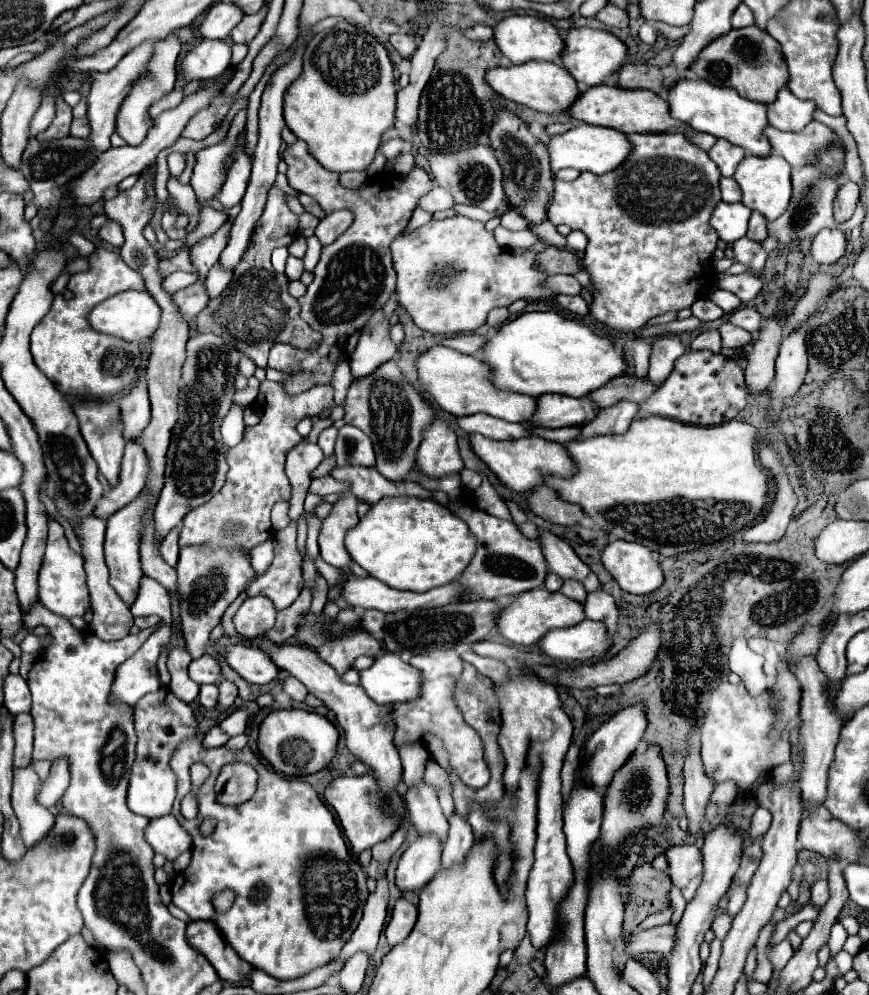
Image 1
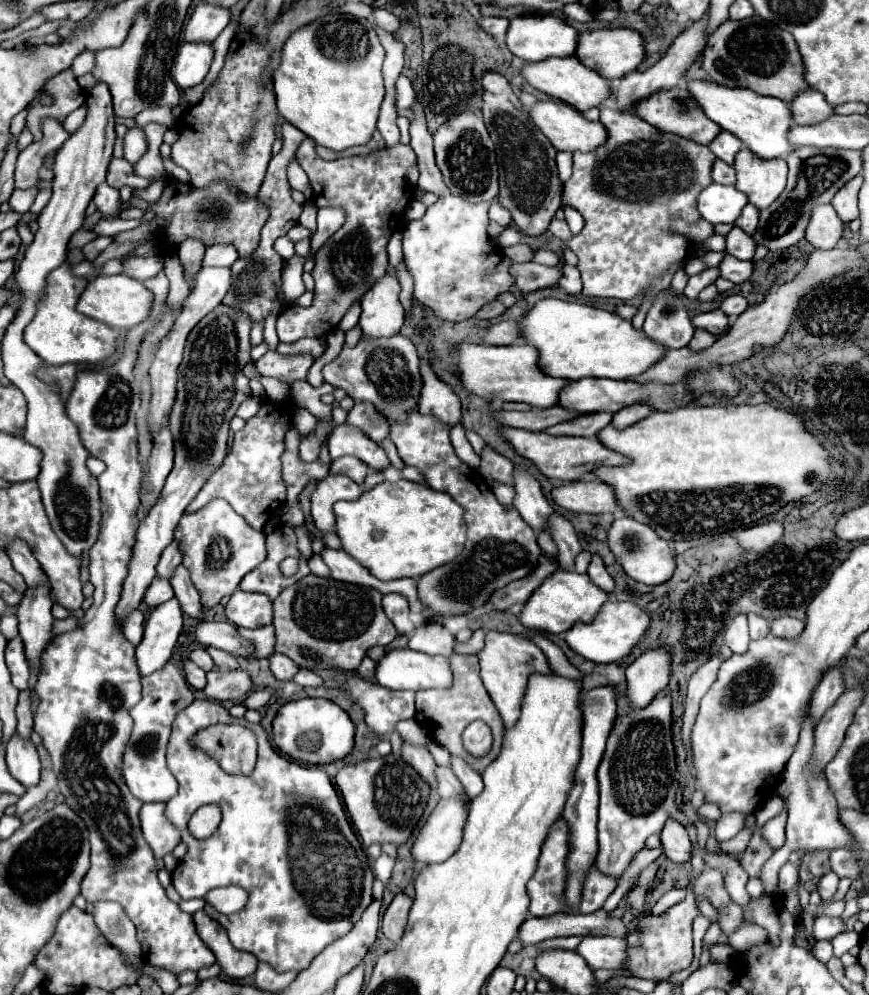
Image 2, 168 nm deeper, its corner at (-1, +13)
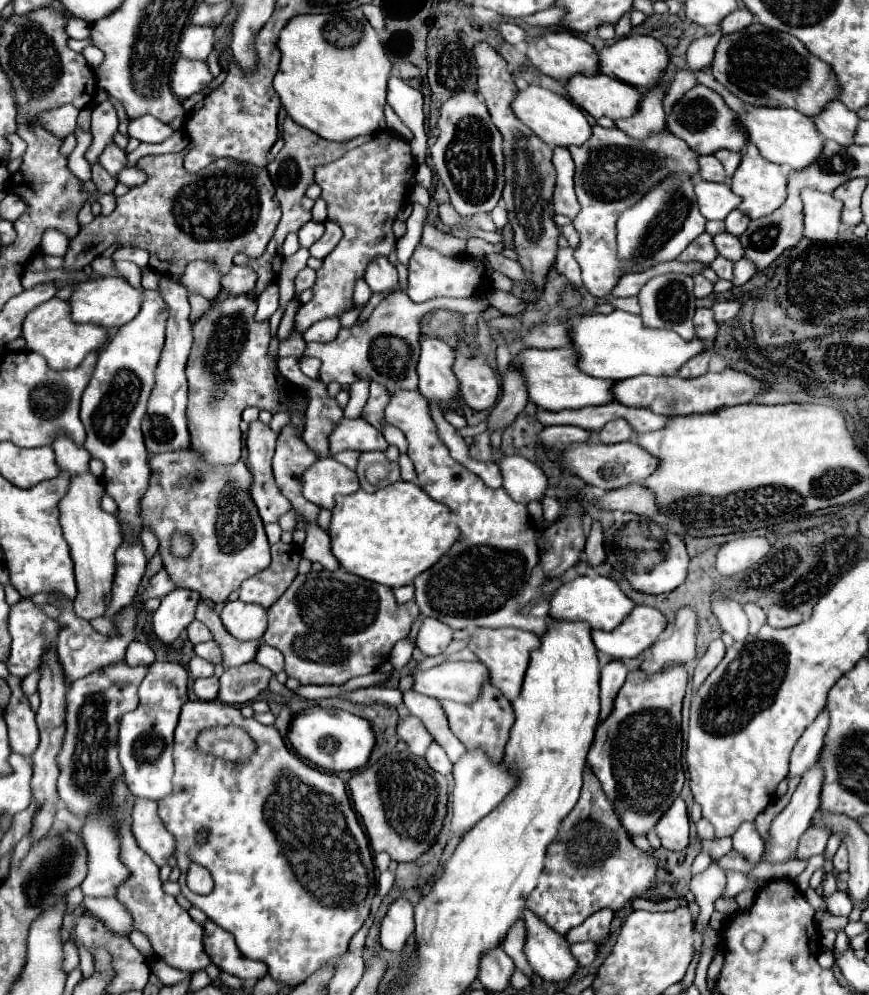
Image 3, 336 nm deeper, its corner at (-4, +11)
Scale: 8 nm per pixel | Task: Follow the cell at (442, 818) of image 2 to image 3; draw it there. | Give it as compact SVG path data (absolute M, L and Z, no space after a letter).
M467 751L463 755L463 761L457 761L453 767L453 777L455 777L455 789L453 789L453 815L451 815L451 831L449 839L467 833L483 815L487 815L503 797L509 793L509 789L515 787L515 775L507 771L501 763L491 765L483 753L471 753Z

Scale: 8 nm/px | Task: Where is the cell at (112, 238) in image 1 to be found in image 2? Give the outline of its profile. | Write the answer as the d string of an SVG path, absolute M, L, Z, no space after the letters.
M102 183L98 189L96 189L96 195L92 199L98 207L98 211L102 211L102 215L106 219L114 219L120 215L120 193L118 189L112 189L108 183Z

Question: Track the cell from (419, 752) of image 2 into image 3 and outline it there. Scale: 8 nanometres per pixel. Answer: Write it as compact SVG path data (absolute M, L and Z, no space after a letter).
M407 715L405 719L399 721L397 735L399 735L399 739L403 739L407 743L407 749L413 755L425 755L427 747L433 741L429 731L423 727L423 723L417 717L413 717L413 715Z

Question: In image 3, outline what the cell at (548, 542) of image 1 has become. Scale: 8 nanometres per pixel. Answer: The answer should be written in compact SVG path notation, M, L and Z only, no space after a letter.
M513 455L503 457L499 469L503 475L503 489L511 495L513 501L527 505L545 497L547 477L535 463L527 461L525 457Z

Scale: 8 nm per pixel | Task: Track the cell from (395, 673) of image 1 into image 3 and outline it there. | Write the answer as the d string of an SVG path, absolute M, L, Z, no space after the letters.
M447 661L431 669L413 673L413 691L435 699L451 699L457 703L475 701L481 685L487 681L487 669L475 661Z

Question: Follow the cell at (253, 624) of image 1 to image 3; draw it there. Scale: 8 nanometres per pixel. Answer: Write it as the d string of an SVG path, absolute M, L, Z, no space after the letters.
M241 599L227 601L219 617L223 625L243 641L261 639L267 629L267 609L259 603L243 603Z

